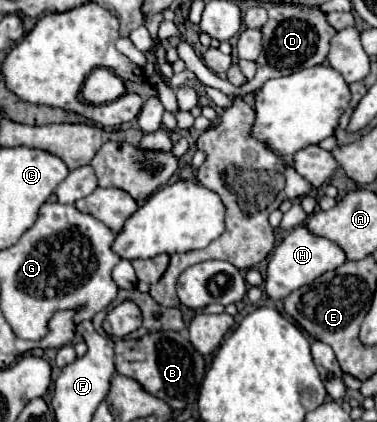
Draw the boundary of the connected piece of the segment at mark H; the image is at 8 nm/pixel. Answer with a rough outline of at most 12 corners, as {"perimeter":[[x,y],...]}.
{"perimeter":[[297,226],[271,254],[265,294],[285,300],[345,252]]}

